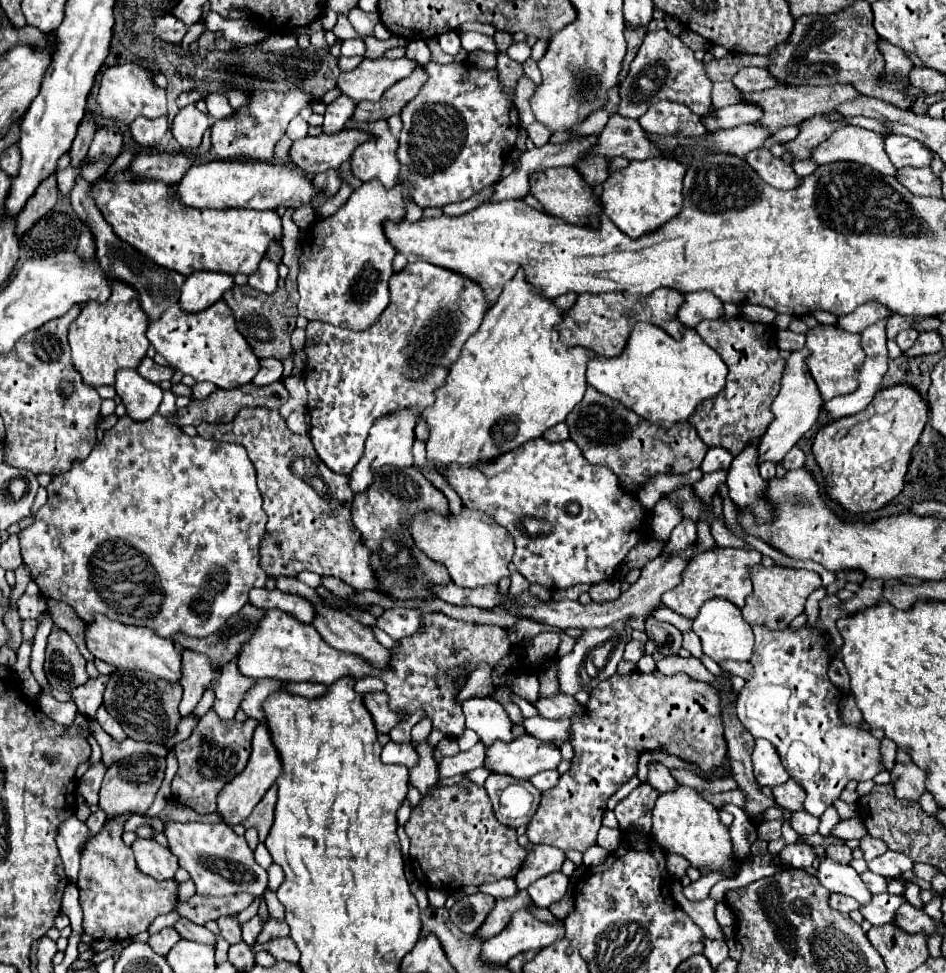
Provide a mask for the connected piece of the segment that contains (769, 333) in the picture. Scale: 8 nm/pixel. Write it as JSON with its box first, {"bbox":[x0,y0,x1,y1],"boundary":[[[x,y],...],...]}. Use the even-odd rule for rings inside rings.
{"bbox":[692,317,786,455],"boundary":[[[720,317],[716,321],[702,321],[696,331],[726,361],[728,377],[722,405],[716,405],[714,397],[704,409],[700,409],[700,413],[696,413],[696,417],[692,417],[692,425],[708,447],[724,447],[736,455],[754,437],[762,437],[772,423],[770,407],[780,391],[780,381],[786,369],[786,361],[780,357],[774,339],[776,327],[750,323],[744,317]]]}

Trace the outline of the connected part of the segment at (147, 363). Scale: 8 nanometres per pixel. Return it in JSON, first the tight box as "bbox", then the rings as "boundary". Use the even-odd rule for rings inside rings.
{"bbox":[136,357,174,383],"boundary":[[[144,357],[144,361],[140,361],[138,369],[136,369],[144,379],[152,381],[152,383],[160,383],[164,379],[172,379],[174,375],[174,369],[172,367],[164,367],[164,365],[158,365],[154,359],[150,357]]]}

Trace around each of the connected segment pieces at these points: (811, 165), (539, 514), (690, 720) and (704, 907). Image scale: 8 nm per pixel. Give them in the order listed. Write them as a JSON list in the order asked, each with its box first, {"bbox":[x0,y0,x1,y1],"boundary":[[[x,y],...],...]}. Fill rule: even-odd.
[{"bbox":[792,158,817,179],"boundary":[[[810,158],[803,161],[794,161],[792,163],[793,170],[800,179],[806,175],[812,174],[817,166],[817,163]]]},{"bbox":[412,437,648,589],"boundary":[[[538,437],[496,457],[494,461],[478,461],[474,465],[434,465],[426,459],[426,441],[420,439],[414,441],[412,453],[414,467],[440,473],[460,495],[462,507],[472,511],[480,509],[510,531],[516,545],[512,563],[518,573],[530,583],[538,583],[546,589],[568,589],[578,583],[600,583],[616,577],[626,553],[640,541],[640,537],[644,537],[636,535],[648,523],[648,513],[644,513],[640,501],[620,487],[618,477],[610,469],[588,463],[572,439],[550,443],[544,437]]]},{"bbox":[526,671,726,853],"boundary":[[[634,671],[626,677],[612,675],[608,681],[598,685],[590,693],[590,701],[586,705],[588,717],[574,717],[572,719],[572,747],[576,751],[572,759],[572,767],[560,777],[558,785],[544,793],[538,811],[534,813],[526,835],[532,843],[546,843],[560,847],[564,851],[576,849],[584,853],[588,847],[596,845],[596,835],[602,825],[602,815],[606,813],[606,801],[618,789],[618,783],[624,783],[636,773],[636,763],[640,753],[654,751],[662,743],[670,755],[682,757],[686,761],[698,763],[698,767],[706,773],[722,765],[726,755],[726,741],[724,741],[724,723],[722,723],[722,707],[718,691],[710,683],[694,681],[688,675],[672,675],[666,677],[660,671],[656,673],[640,673]]]},{"bbox":[680,899,726,941],"boundary":[[[704,899],[704,901],[698,901],[694,905],[680,905],[680,907],[690,915],[690,919],[704,931],[704,935],[708,939],[720,939],[720,941],[724,941],[726,935],[722,933],[722,927],[716,923],[714,905],[716,903],[712,899]]]}]

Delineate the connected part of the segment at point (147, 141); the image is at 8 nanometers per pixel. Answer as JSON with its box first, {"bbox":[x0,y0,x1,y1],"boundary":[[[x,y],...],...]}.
{"bbox":[130,117,168,147],"boundary":[[[138,117],[132,125],[130,125],[130,131],[132,131],[132,137],[138,145],[142,147],[158,147],[158,143],[162,141],[162,137],[166,135],[168,131],[168,121],[166,117],[158,117],[158,119],[144,119],[144,117]]]}

